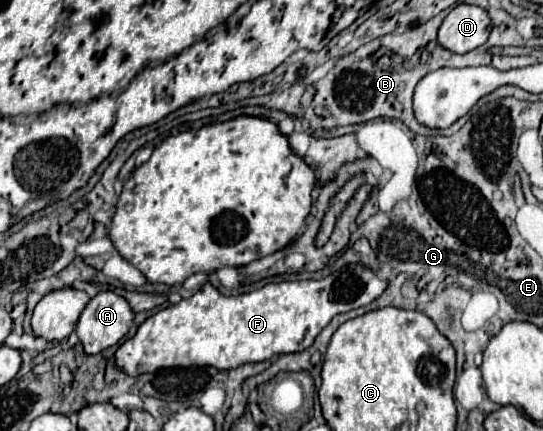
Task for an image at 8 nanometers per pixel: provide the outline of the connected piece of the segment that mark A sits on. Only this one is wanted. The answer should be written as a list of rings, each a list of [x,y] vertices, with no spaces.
[[[99,292],[89,300],[77,322],[77,336],[87,354],[97,354],[115,346],[133,322],[133,310],[123,296],[115,292]]]

